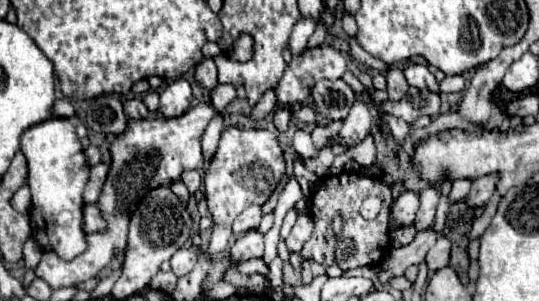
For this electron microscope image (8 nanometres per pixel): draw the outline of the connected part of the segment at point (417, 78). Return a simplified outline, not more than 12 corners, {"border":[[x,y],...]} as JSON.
{"border":[[421,64],[405,66],[409,86],[439,92],[437,78]]}

